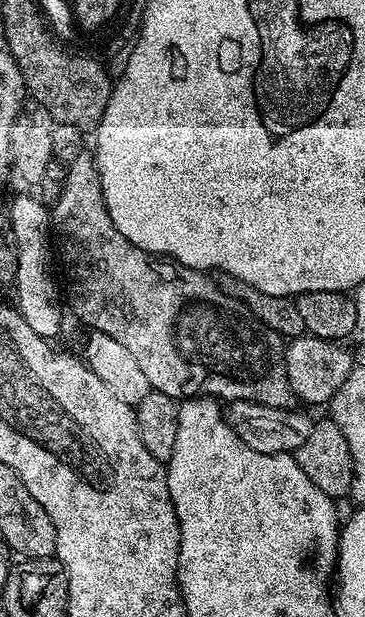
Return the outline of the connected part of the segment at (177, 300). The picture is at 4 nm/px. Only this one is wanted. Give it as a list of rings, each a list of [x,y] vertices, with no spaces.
[[[84,153],[68,164],[59,200],[52,206],[52,235],[70,239],[70,251],[74,251],[74,255],[82,259],[82,267],[86,267],[86,271],[70,271],[70,292],[64,295],[69,310],[71,307],[75,317],[94,327],[90,329],[97,334],[120,341],[120,345],[136,357],[153,390],[175,401],[213,397],[227,404],[252,401],[273,407],[290,407],[295,402],[287,371],[287,344],[282,336],[268,329],[243,303],[225,295],[207,272],[132,245],[132,241],[112,225],[93,154]]]

